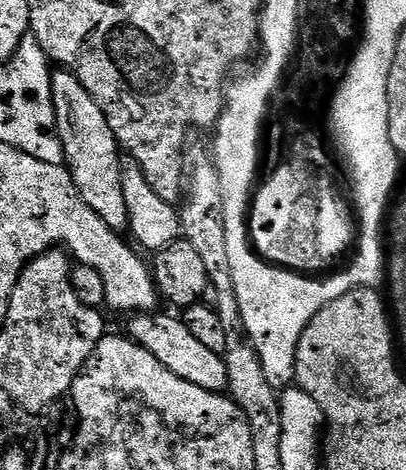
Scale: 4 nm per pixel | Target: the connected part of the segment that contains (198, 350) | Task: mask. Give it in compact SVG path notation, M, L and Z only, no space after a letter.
M150 312L130 317L128 337L147 348L147 352L151 352L151 356L155 356L155 360L159 360L159 364L163 364L167 372L175 372L179 380L199 384L199 388L207 388L207 392L225 394L229 389L229 377L224 357L199 344L199 340L195 340L195 336L187 332L187 324L180 317L172 318L169 314L161 313Z

